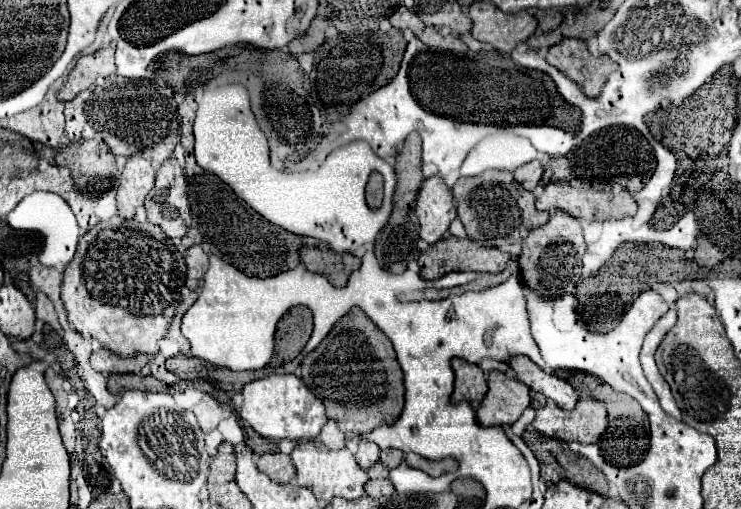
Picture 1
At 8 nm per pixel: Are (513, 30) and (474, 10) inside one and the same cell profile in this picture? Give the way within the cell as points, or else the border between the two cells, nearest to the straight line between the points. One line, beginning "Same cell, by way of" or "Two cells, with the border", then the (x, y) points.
Same cell, by way of (493, 18)

